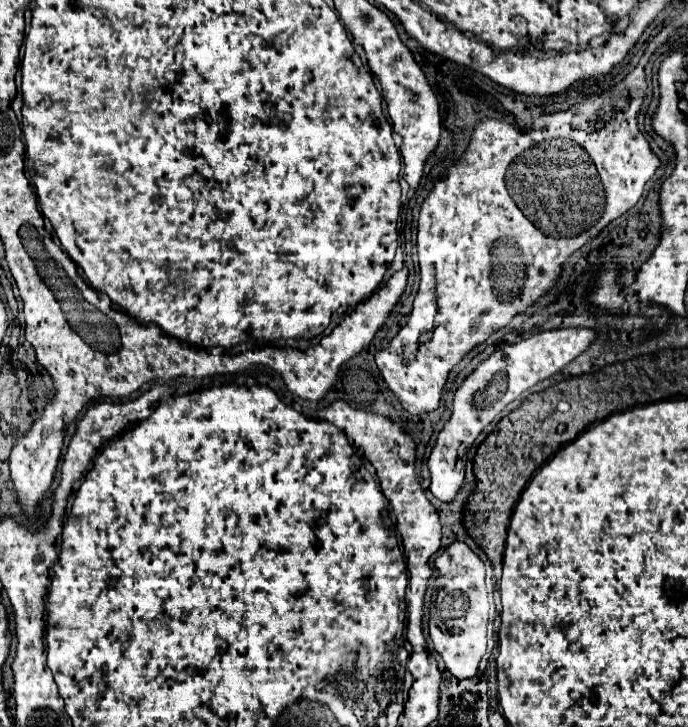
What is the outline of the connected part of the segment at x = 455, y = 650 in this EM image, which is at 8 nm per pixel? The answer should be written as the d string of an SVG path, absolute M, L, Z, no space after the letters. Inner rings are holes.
M453 542L435 558L435 572L439 586L429 614L429 636L433 640L435 650L441 654L447 670L457 678L471 678L477 674L479 660L487 648L485 630L489 622L489 598L485 588L485 564L465 542Z

